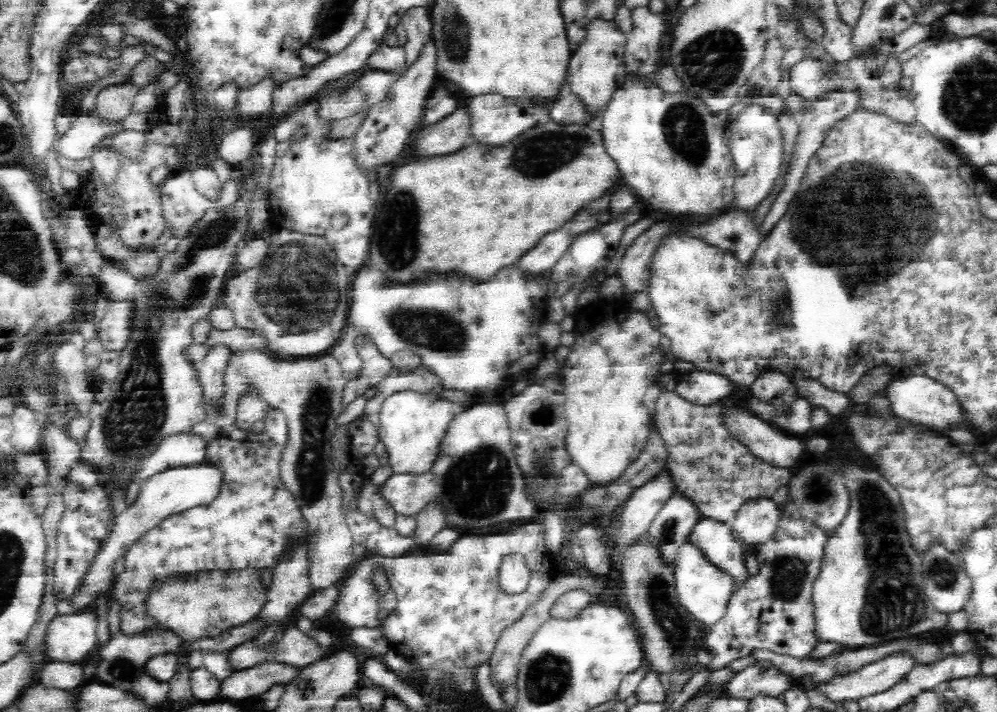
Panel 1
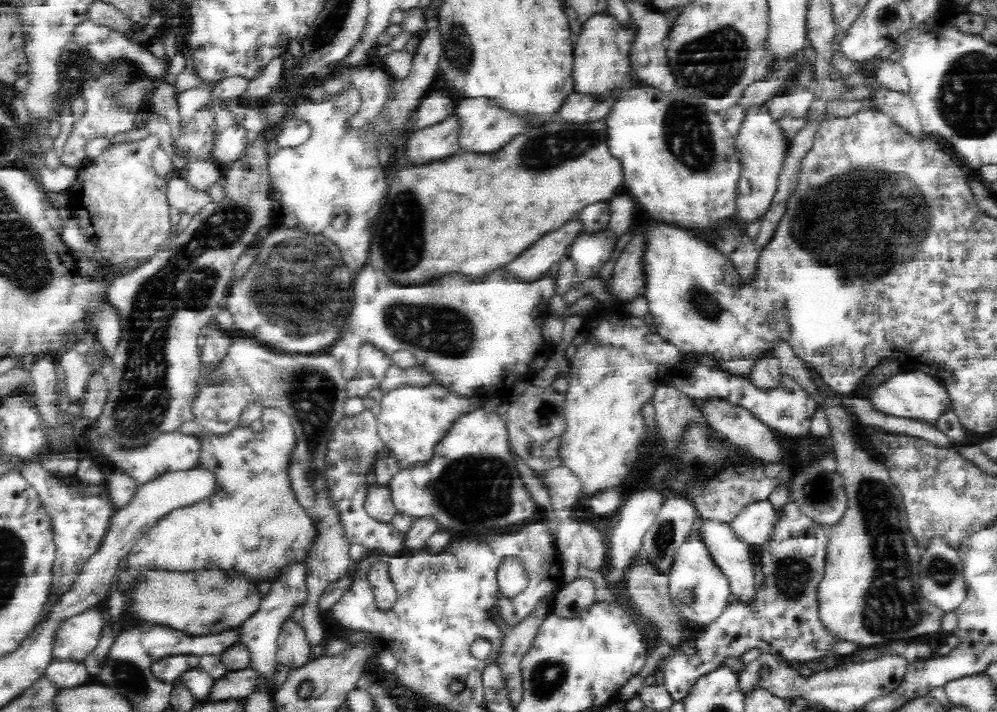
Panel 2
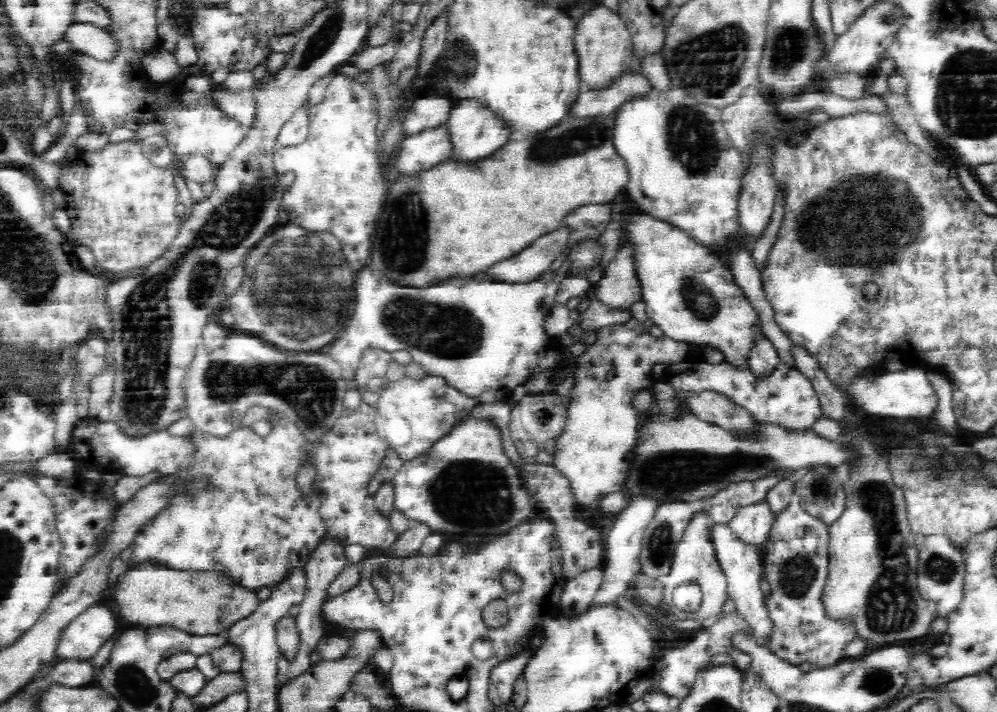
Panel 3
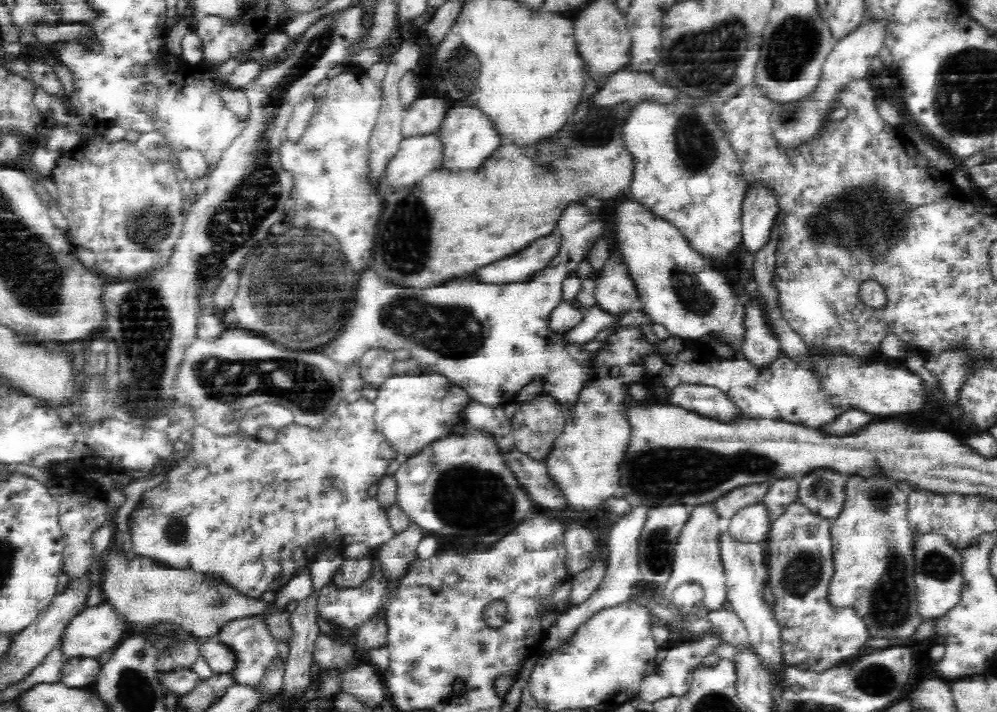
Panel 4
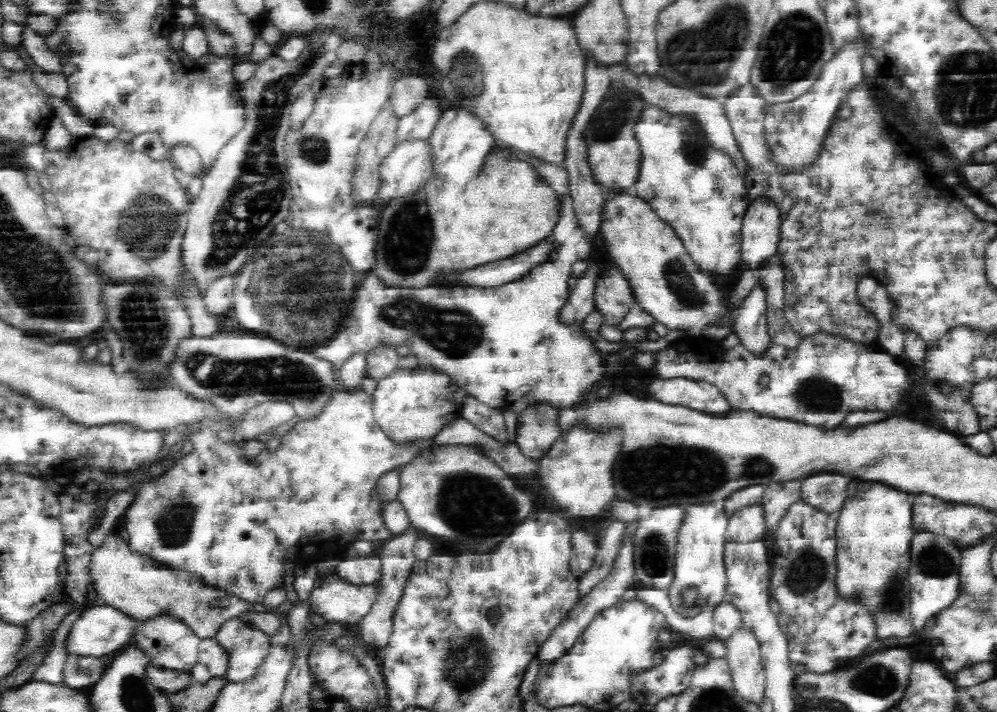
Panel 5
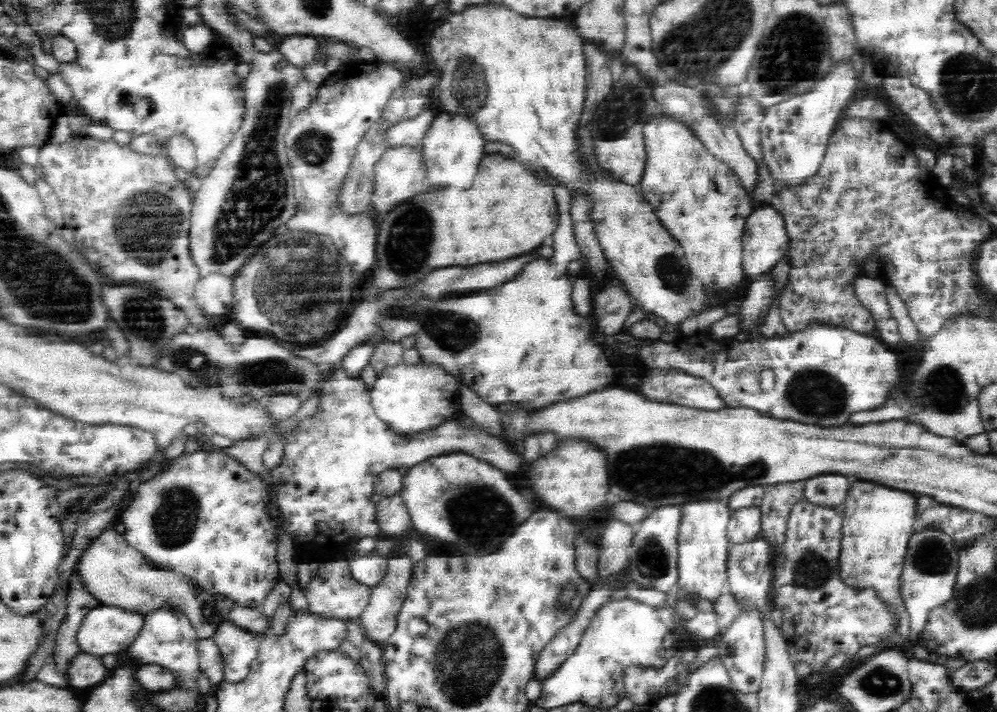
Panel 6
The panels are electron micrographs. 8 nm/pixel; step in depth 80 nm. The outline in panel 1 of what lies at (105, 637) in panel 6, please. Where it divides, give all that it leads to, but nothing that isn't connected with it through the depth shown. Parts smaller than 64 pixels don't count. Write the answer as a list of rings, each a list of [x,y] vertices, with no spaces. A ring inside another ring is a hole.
[[[89,608],[81,614],[58,615],[46,627],[48,660],[84,663],[96,651],[97,615]]]

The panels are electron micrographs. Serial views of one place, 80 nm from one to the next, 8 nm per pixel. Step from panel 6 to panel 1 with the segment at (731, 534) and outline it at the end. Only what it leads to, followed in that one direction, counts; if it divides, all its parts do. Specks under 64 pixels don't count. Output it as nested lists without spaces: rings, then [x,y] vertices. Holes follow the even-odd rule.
[[[766,498],[746,502],[729,524],[733,536],[748,545],[772,539],[781,518],[780,507]]]

